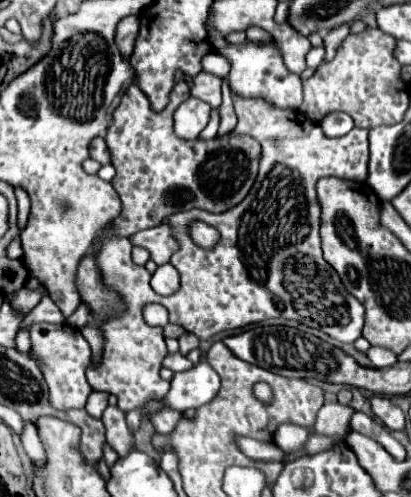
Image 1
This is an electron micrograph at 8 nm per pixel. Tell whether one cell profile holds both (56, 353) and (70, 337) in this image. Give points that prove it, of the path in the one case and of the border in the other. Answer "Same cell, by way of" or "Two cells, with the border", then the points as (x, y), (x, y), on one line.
Same cell, by way of (58, 342)

